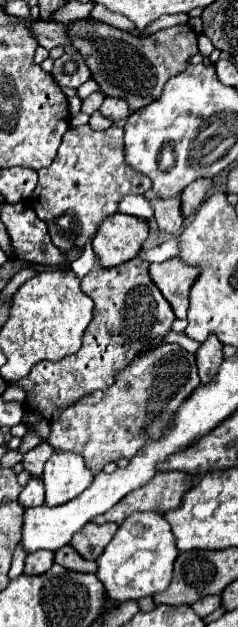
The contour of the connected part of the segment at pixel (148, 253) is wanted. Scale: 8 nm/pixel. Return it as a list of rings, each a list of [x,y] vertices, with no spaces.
[[[170,238],[166,242],[162,242],[160,246],[152,248],[152,250],[142,250],[140,252],[140,258],[148,260],[148,262],[164,262],[168,258],[176,258],[180,254],[178,250],[178,240],[176,238]]]

